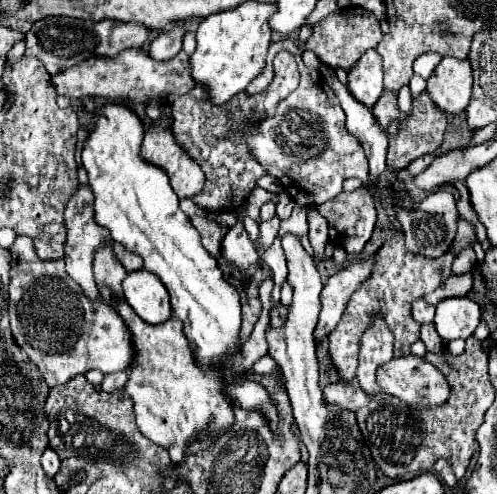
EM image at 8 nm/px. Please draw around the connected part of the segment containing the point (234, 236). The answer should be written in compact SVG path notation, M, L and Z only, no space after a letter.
M240 221L230 227L226 237L222 239L222 257L226 261L232 261L242 271L246 271L254 263L254 243L250 241Z

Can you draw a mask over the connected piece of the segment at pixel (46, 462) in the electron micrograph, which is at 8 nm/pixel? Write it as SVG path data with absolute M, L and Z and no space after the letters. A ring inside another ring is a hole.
M48 447L42 453L42 467L44 467L44 471L46 471L48 477L54 477L58 473L58 469L60 469L60 457L58 457L58 453L54 449Z

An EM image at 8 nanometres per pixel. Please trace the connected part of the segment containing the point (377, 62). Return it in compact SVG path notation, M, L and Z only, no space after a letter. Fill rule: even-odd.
M374 49L366 51L356 65L348 69L348 91L366 107L372 107L382 95L382 59Z

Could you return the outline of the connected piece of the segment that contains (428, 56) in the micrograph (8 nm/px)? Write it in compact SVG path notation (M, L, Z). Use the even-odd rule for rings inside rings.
M424 53L424 55L420 55L416 61L414 61L414 73L416 75L420 75L422 79L426 79L426 77L430 77L430 73L436 69L436 65L440 63L440 55L438 53Z

